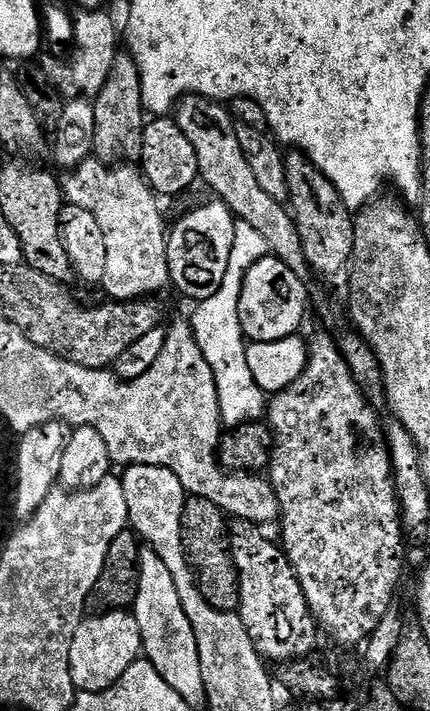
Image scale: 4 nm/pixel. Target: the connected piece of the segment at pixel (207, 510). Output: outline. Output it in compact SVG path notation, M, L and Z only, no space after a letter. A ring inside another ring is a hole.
M188 496L182 510L182 542L188 565L196 575L196 585L214 610L236 612L240 606L240 575L232 557L230 524L224 511L201 496Z

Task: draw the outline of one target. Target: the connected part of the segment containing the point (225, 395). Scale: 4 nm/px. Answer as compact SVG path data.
M237 223L234 250L230 250L230 266L226 266L226 278L222 278L222 286L218 286L218 294L199 301L197 310L190 316L190 323L198 346L210 362L210 370L214 372L214 382L218 388L220 403L220 419L229 429L237 428L239 424L251 424L259 421L266 412L266 394L254 382L247 366L246 337L240 321L240 299L242 286L250 266L263 256L269 255L264 239L253 232L249 224Z

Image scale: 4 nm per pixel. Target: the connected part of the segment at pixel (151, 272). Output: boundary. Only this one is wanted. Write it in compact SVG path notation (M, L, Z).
M95 158L83 160L78 167L71 169L67 173L68 177L63 177L62 187L64 190L64 198L67 203L74 206L82 206L86 210L90 210L90 214L94 214L94 218L98 218L98 226L102 226L102 234L106 234L106 274L104 275L104 282L102 285L103 291L109 292L113 301L119 302L122 300L138 300L141 298L152 298L160 292L164 287L169 287L170 277L168 275L168 236L166 235L166 228L164 232L164 216L160 213L161 201L158 199L152 187L149 186L148 181L144 179L141 169L133 166L128 162L117 163L115 166L111 164L104 164L102 161Z

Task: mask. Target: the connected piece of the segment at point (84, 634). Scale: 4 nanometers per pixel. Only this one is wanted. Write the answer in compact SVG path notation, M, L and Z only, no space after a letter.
M131 611L108 612L104 616L88 616L78 626L74 634L74 642L70 642L70 674L74 686L80 692L105 692L112 688L130 670L135 660L141 659L140 631L135 615Z

